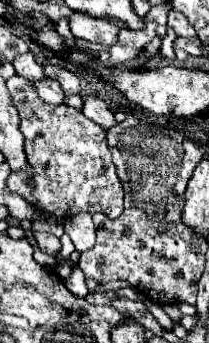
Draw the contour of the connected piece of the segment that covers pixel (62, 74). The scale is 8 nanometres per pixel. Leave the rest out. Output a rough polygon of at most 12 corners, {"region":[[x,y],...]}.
{"region":[[44,66],[44,74],[64,88],[66,96],[80,92],[80,80],[60,66]]}

